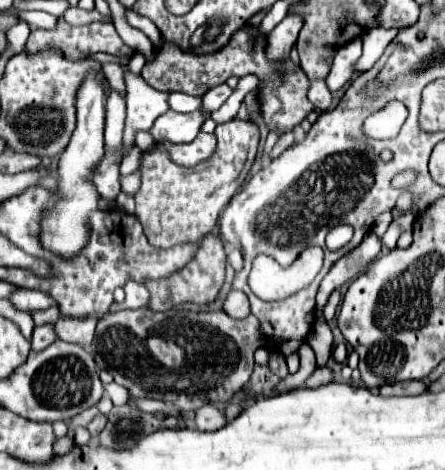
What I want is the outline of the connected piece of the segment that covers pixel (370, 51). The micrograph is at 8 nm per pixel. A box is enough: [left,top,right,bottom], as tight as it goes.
[355,27,399,73]

